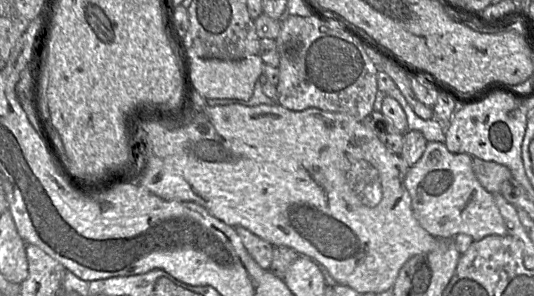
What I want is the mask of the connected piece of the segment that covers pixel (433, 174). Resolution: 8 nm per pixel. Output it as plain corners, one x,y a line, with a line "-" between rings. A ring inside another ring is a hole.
432,141
427,143
421,158
407,171
404,183
411,198
413,214
420,226
437,239
453,239
458,234
466,234
474,241
479,241
489,235
507,235
507,228
493,194
481,186
473,173
472,158
465,153
451,153
444,143

